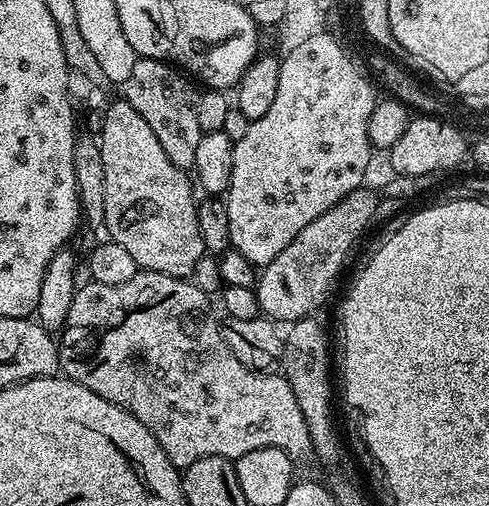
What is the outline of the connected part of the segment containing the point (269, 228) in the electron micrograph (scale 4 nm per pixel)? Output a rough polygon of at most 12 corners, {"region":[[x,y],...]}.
{"region":[[329,34],[234,143],[230,243],[267,266],[359,189],[376,101]]}

